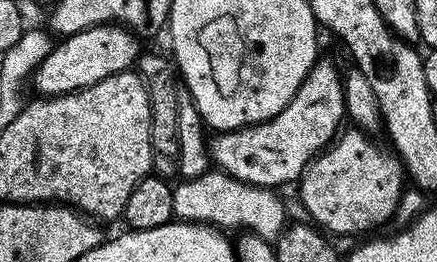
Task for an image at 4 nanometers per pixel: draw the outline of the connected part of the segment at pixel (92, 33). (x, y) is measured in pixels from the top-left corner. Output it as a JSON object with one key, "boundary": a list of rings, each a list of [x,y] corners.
{"boundary":[[[120,25],[92,26],[77,34],[68,35],[58,41],[50,54],[37,65],[31,75],[31,86],[41,96],[55,94],[71,94],[74,90],[82,90],[91,84],[99,84],[99,80],[107,80],[107,76],[115,76],[119,72],[130,69],[139,57],[137,50],[138,35]]]}

